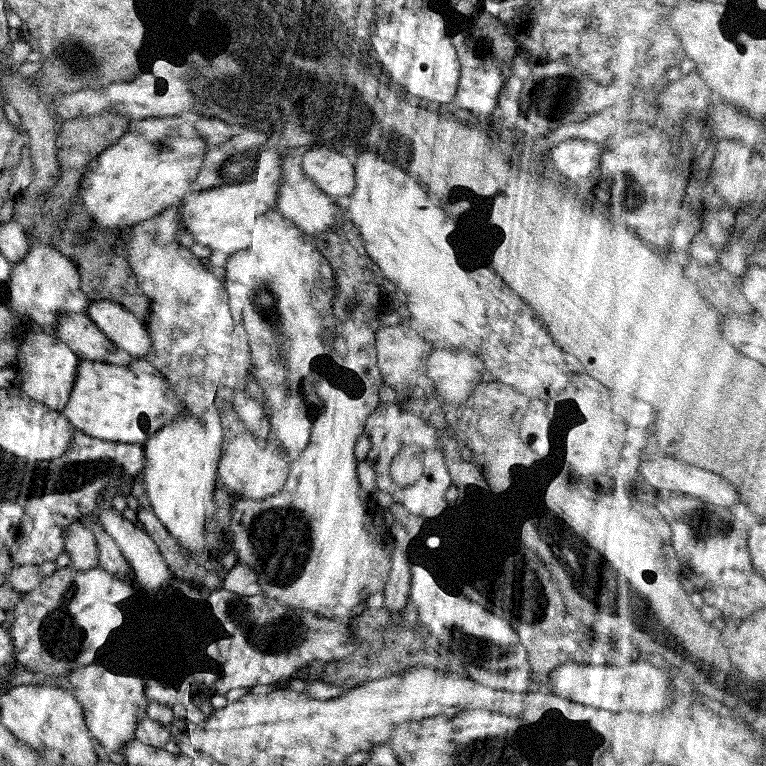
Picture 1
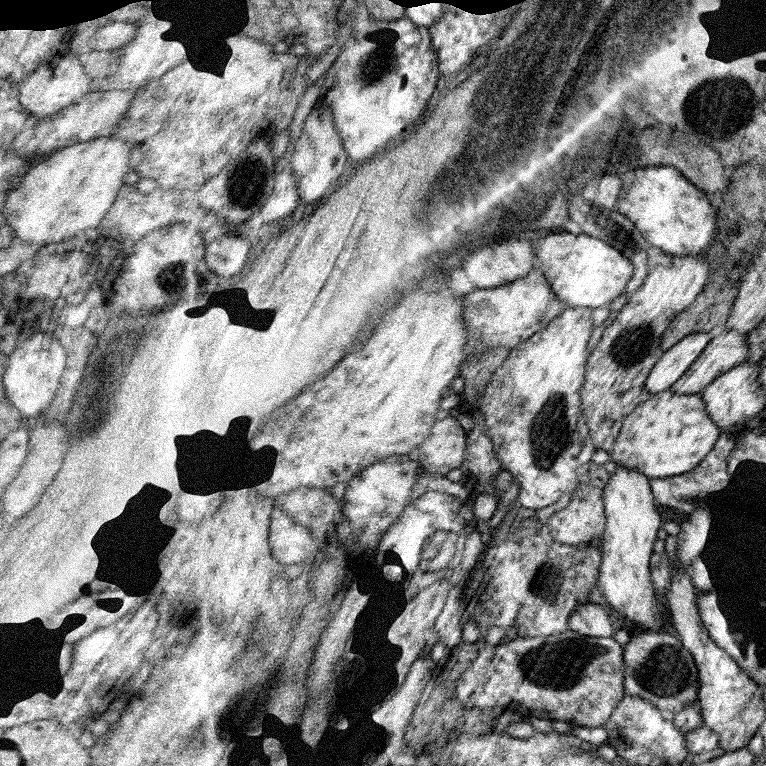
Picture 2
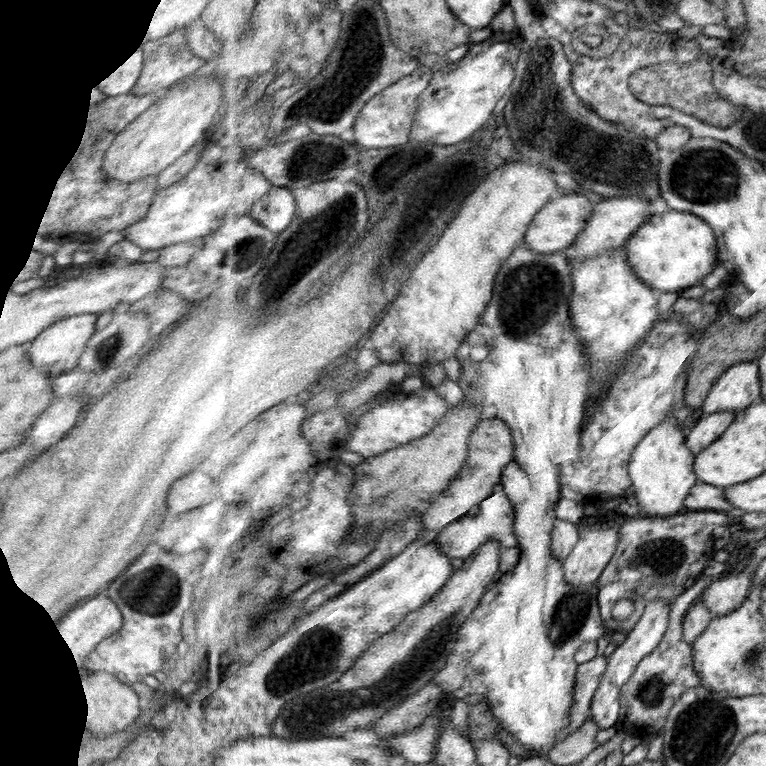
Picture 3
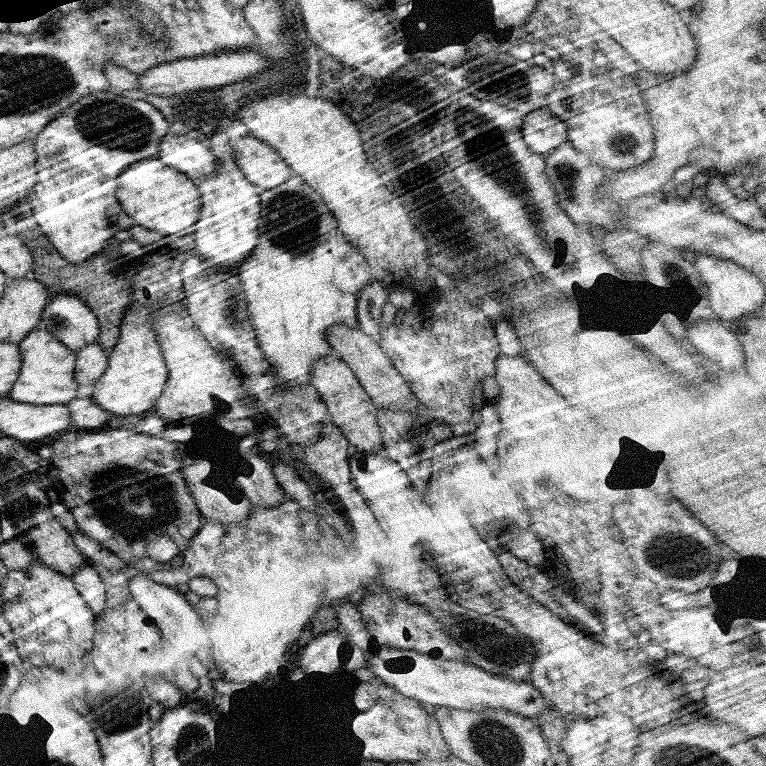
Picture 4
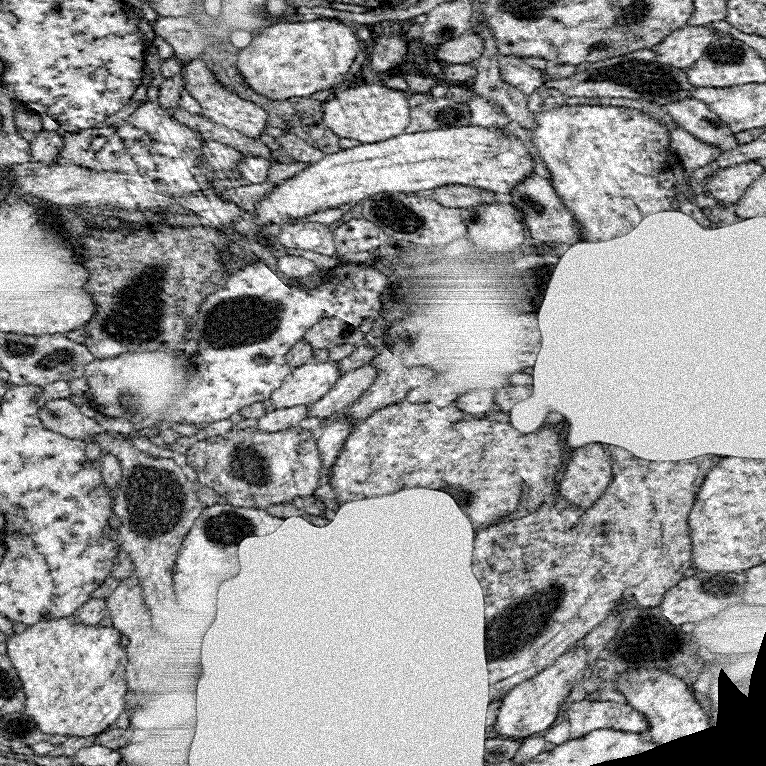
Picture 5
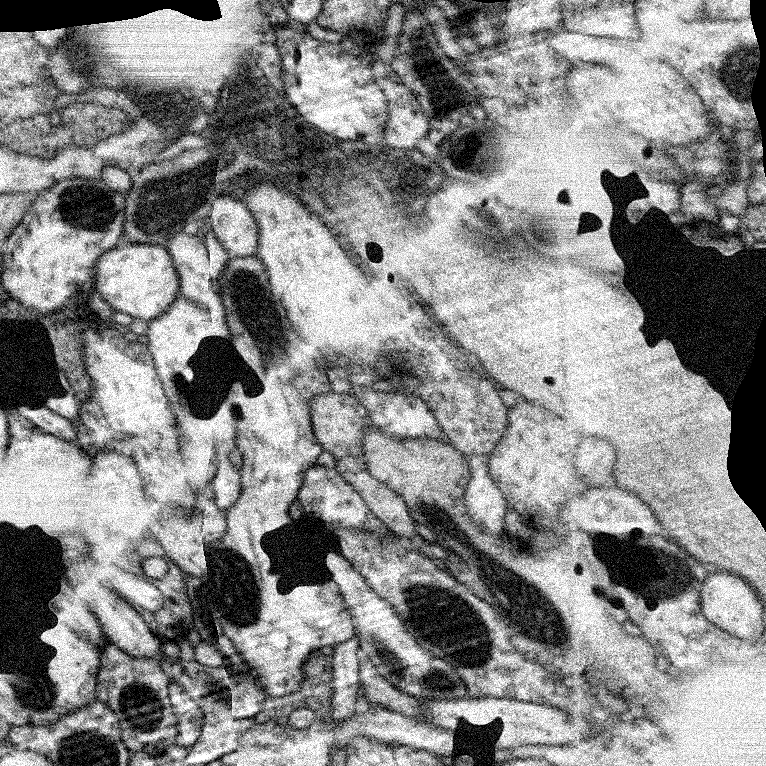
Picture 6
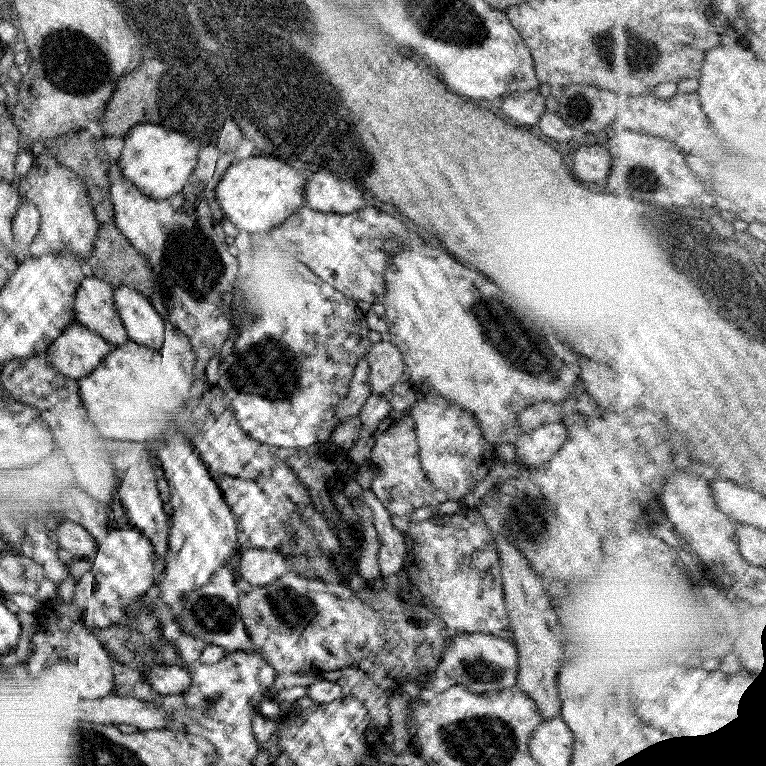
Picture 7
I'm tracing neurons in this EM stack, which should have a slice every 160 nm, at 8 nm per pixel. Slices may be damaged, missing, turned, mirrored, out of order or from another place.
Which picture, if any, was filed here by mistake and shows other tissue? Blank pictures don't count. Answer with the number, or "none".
5

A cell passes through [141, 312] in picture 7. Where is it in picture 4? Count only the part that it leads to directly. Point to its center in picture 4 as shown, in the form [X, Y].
[66, 316]

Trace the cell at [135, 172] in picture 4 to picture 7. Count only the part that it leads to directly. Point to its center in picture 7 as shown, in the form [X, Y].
[258, 193]

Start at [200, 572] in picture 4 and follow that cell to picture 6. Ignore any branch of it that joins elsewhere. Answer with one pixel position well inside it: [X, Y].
[263, 581]

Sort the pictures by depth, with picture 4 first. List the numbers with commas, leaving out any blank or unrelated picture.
4, 3, 6, 1, 2, 7

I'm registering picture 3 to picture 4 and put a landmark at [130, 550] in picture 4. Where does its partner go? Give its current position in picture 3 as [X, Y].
[651, 610]

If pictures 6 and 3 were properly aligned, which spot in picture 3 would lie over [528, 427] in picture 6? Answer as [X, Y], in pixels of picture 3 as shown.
[265, 442]

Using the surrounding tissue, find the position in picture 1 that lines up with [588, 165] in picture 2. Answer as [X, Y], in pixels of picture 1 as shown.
[235, 126]

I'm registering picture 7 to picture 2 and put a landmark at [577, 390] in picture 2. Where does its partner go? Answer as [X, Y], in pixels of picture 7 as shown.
[244, 316]

